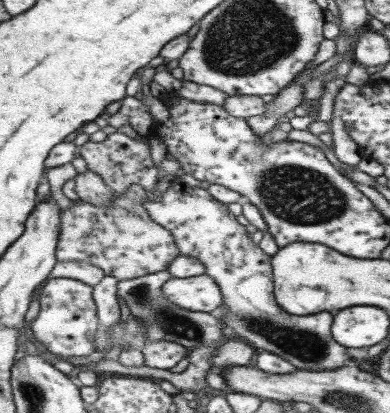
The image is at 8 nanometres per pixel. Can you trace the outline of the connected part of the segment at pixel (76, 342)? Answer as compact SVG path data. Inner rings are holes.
M51 278L42 284L38 301L39 316L31 322L31 332L39 344L43 344L51 354L61 358L87 356L95 352L95 333L99 320L96 316L97 306L92 286L73 278Z

